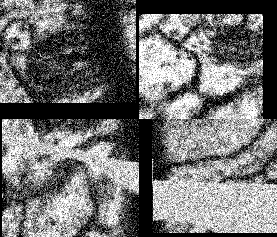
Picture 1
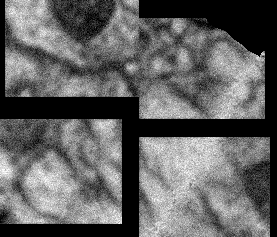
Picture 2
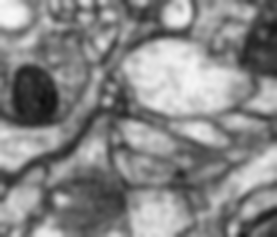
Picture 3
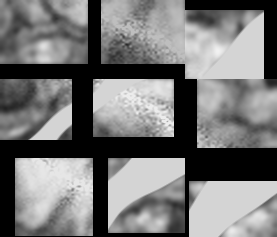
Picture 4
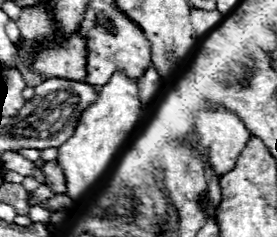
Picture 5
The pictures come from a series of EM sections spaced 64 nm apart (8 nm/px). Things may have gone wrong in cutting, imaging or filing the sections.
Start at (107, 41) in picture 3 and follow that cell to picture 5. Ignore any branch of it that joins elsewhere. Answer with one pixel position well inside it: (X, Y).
(54, 177)

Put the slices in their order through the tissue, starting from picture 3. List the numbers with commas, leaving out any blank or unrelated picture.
3, 2, 1, 4, 5

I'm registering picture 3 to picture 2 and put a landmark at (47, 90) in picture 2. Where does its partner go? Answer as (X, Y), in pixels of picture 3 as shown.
(70, 180)

